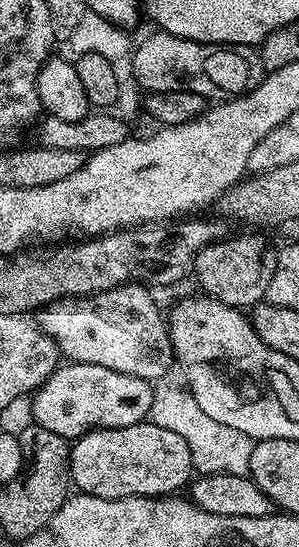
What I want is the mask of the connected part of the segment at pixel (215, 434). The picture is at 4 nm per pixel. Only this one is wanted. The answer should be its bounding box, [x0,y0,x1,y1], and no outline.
[148,388,255,475]

